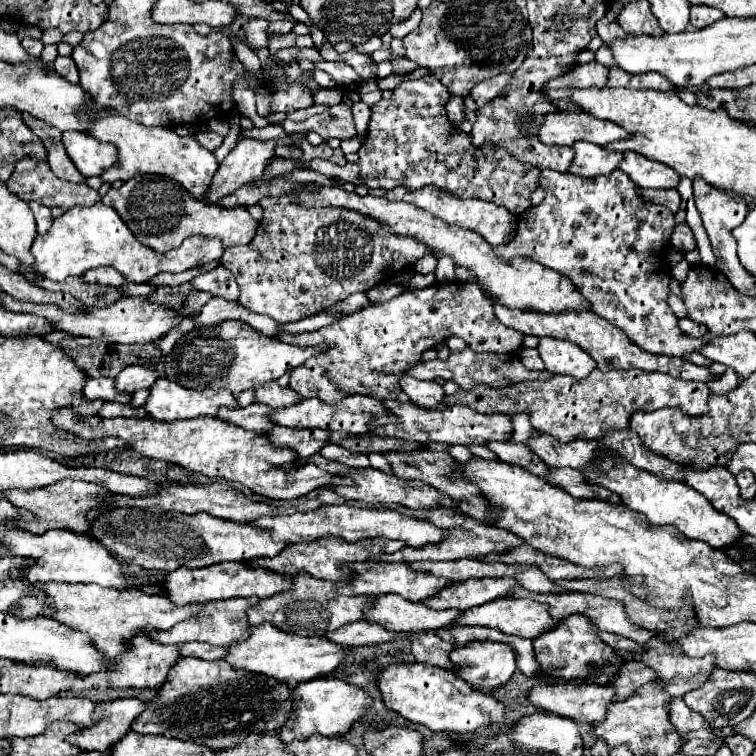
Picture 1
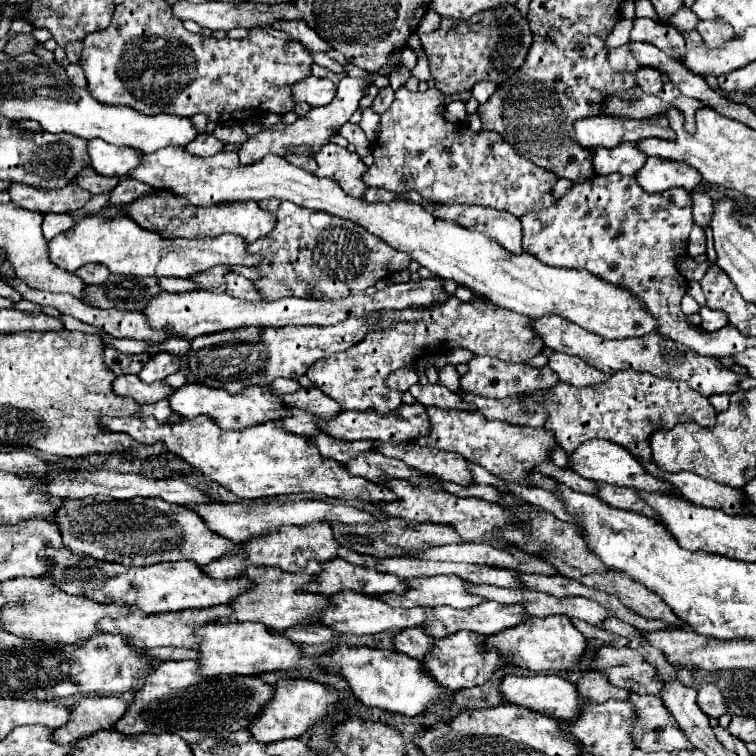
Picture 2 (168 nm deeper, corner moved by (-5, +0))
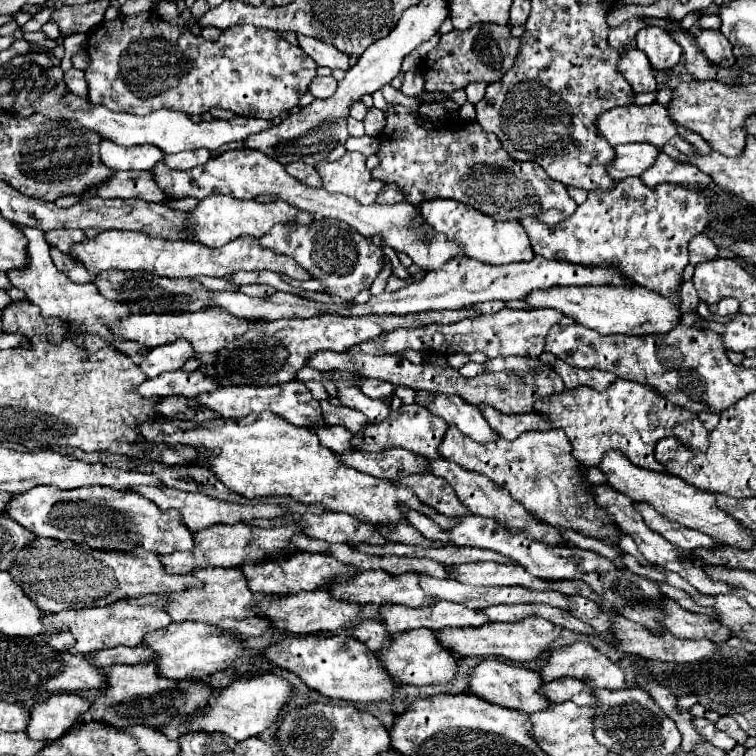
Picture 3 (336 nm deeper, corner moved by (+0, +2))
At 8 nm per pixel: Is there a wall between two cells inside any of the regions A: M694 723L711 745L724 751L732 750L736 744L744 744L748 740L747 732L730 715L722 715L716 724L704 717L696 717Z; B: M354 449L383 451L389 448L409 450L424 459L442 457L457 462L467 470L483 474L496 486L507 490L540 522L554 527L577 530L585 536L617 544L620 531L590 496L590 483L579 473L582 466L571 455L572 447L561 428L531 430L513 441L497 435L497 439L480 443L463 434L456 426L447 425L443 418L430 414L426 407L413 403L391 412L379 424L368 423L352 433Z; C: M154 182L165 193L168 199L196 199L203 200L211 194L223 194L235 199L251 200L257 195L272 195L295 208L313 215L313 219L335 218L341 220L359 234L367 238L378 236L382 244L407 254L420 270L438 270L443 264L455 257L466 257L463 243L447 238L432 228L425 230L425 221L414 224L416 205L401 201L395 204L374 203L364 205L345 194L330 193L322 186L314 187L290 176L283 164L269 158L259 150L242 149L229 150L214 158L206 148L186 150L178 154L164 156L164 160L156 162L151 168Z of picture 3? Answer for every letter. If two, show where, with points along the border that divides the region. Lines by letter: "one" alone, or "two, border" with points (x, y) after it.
A: two, border (714, 726), (721, 729), (737, 743)
B: two, border (448, 425), (436, 448), (439, 456)
C: two, border (211, 158), (205, 163), (188, 169), (168, 167), (164, 160)

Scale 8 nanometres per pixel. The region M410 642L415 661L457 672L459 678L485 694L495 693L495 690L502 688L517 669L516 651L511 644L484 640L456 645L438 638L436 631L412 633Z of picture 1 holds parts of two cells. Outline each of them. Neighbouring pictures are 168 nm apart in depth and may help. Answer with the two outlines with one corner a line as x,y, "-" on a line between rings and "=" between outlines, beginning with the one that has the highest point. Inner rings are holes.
436,631
412,633
410,642
411,652
415,661
437,666
445,670
458,671
458,667
451,662
450,658
455,644
438,638
=
474,641
464,645
454,645
450,654
451,662
458,667
459,678
485,694
495,693
502,688
517,669
516,651
511,644
497,641

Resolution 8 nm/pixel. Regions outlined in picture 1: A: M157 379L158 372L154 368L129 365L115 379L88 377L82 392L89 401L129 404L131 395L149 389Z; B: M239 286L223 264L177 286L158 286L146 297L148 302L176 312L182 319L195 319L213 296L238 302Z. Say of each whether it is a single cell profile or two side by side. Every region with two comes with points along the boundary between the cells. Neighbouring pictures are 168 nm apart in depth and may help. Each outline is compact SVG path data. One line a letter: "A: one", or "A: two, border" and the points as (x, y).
A: two, border (114, 379), (114, 386), (119, 391), (132, 394)
B: two, border (190, 282), (195, 288), (200, 291), (206, 291), (212, 296)

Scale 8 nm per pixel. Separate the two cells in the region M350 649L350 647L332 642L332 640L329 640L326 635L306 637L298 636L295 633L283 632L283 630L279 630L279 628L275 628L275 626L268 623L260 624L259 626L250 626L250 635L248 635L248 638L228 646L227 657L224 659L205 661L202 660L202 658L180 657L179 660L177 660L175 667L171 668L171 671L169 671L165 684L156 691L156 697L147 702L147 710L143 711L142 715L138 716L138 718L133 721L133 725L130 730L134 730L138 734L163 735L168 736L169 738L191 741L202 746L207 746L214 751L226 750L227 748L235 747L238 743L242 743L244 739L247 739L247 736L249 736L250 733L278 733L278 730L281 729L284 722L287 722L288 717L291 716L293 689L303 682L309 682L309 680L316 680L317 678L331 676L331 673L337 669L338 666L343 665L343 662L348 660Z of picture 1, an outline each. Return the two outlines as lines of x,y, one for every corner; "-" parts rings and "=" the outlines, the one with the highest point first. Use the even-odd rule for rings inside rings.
271,624
250,626
250,635
243,641
228,646
224,659
233,668
247,670
256,674
275,678
292,689
303,682
331,676
331,673
343,665
350,655
350,647
336,644
324,636
298,636
283,632
=
180,657
169,671
165,684
156,691
156,697
147,702
147,710
133,721
130,730
138,734
163,735
191,741
214,751
226,750
242,743
250,733
278,733
291,716
292,692
289,685
275,678
233,668
225,659
205,661
202,658

